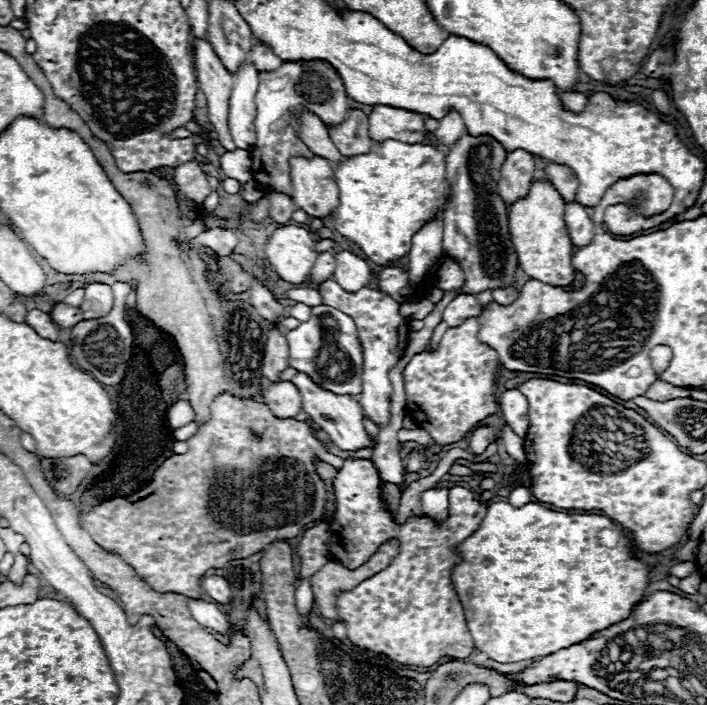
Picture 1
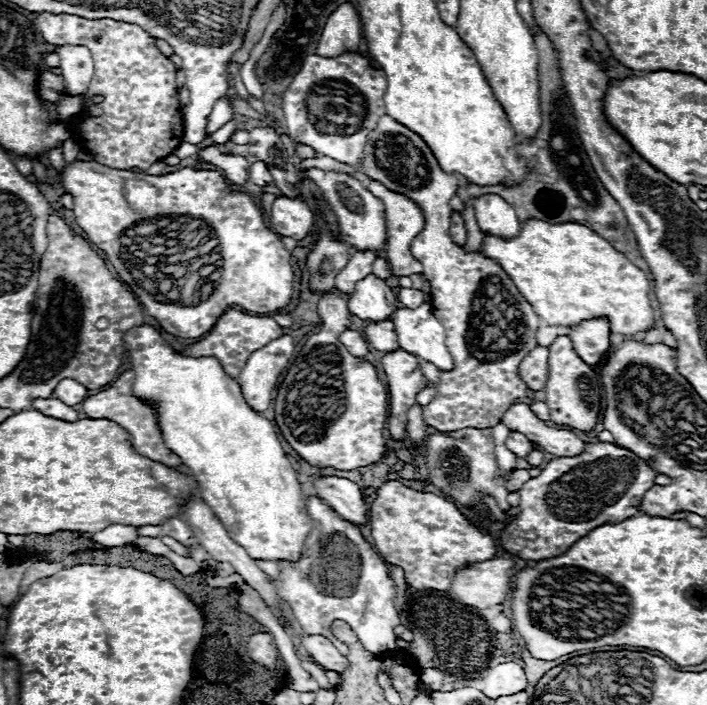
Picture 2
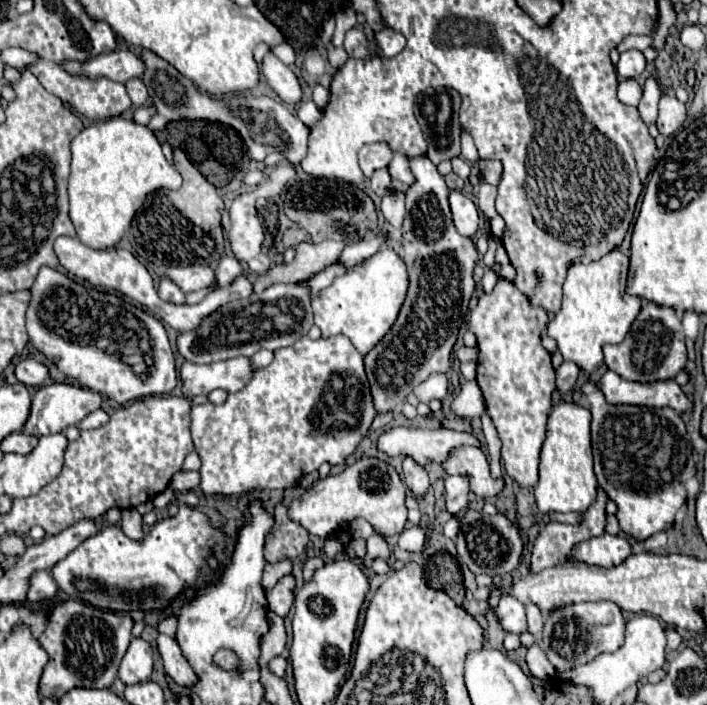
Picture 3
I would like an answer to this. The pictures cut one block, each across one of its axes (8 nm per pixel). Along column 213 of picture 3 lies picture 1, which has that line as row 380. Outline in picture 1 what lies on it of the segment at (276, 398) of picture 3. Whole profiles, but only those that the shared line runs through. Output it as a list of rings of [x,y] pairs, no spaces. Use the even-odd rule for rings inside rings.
[[[468,318],[456,328],[448,328],[440,346],[432,354],[418,354],[404,370],[406,410],[414,422],[424,428],[440,446],[462,440],[486,416],[498,410],[494,402],[494,372],[498,354],[478,340],[480,324]]]

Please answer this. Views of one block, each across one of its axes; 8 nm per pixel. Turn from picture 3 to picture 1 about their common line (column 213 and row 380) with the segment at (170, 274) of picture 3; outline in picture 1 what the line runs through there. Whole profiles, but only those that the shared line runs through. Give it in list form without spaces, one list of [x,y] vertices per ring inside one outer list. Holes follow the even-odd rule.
[[[270,328],[266,346],[264,346],[264,362],[262,362],[262,376],[270,382],[280,382],[280,374],[290,366],[288,364],[288,344],[284,332],[280,328]]]

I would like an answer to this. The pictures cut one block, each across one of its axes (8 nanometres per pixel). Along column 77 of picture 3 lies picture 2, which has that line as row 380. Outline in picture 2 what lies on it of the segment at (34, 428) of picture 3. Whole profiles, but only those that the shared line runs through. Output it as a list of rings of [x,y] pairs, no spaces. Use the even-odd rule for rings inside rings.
[[[388,352],[384,354],[382,370],[388,382],[390,394],[390,416],[388,416],[388,434],[392,440],[402,440],[406,436],[406,412],[416,404],[416,394],[424,388],[424,374],[418,364],[418,358],[404,352]]]

